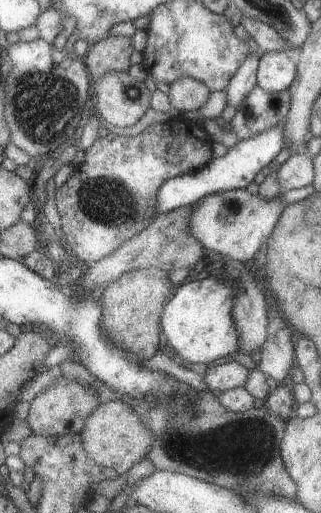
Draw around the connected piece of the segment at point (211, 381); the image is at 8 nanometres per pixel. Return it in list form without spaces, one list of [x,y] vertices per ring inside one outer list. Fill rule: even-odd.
[[[233,359],[230,362],[206,368],[202,374],[203,383],[207,386],[208,391],[219,394],[228,389],[242,387],[250,371]]]

